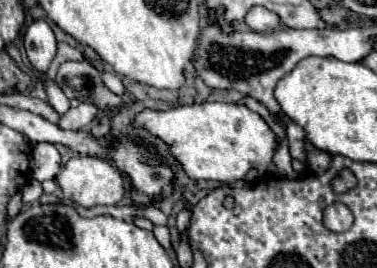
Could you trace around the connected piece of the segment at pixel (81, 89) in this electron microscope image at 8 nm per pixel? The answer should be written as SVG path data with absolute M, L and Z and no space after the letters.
M91 61L63 63L57 71L55 81L69 99L79 99L81 103L95 103L99 109L123 105L121 97L111 93L103 85L101 71Z

